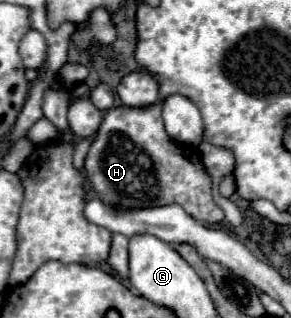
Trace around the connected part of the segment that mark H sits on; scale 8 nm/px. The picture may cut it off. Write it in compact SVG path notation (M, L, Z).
M161 101L147 107L119 105L105 111L95 141L85 157L85 175L91 191L109 205L133 209L179 203L201 223L219 223L225 217L213 201L211 177L197 151L191 147L183 149L165 133Z

